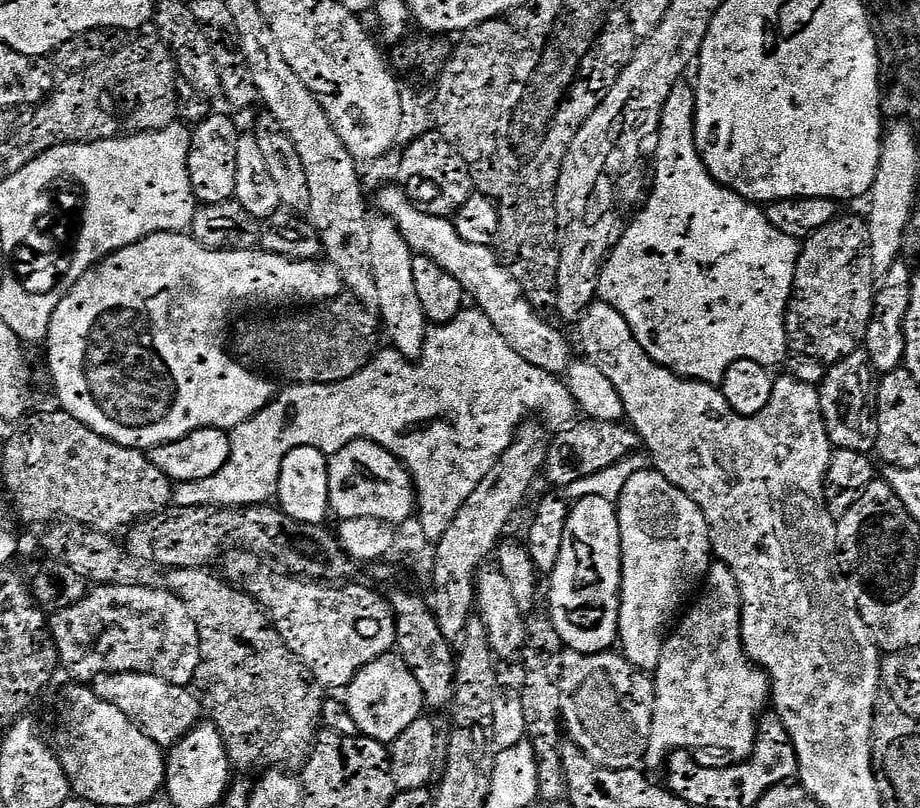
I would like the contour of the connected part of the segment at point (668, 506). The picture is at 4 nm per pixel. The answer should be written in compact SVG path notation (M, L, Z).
M655 470L636 472L625 482L624 489L620 492L620 500L618 499L618 511L622 538L618 648L621 648L619 651L623 659L629 665L633 664L633 669L641 668L642 671L652 674L664 653L664 642L670 625L677 619L681 609L689 603L688 595L692 591L695 593L703 585L708 569L713 567L712 530L699 506L678 486L671 484L661 472Z

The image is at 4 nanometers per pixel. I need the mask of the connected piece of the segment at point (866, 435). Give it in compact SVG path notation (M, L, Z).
M867 350L850 354L845 360L831 365L827 369L828 377L824 385L819 385L820 405L826 422L828 436L832 439L833 449L854 450L855 452L871 453L877 447L880 431L876 418L876 389L878 373L872 365Z

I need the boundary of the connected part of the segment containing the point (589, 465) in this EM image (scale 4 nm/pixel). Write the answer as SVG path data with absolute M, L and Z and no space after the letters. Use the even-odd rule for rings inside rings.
M591 418L581 421L581 424L573 423L563 429L548 446L546 472L548 468L548 476L556 484L572 484L575 480L596 476L622 463L636 447L641 447L642 441L636 429L627 423Z

